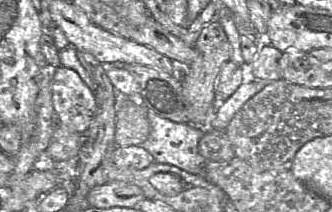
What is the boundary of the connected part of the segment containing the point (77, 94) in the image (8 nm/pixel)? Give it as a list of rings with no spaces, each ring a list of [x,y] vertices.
[[[65,66],[54,70],[53,110],[56,121],[73,132],[85,133],[97,111],[94,92],[78,73]]]

